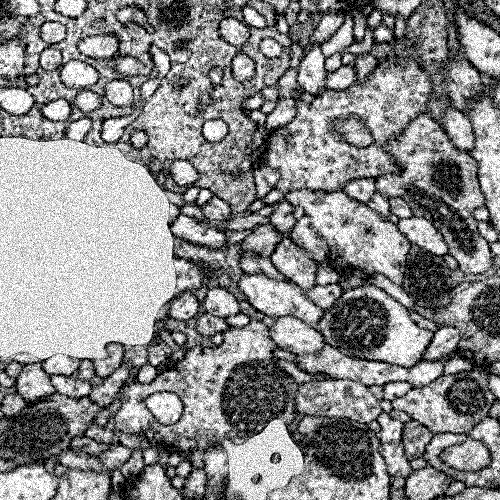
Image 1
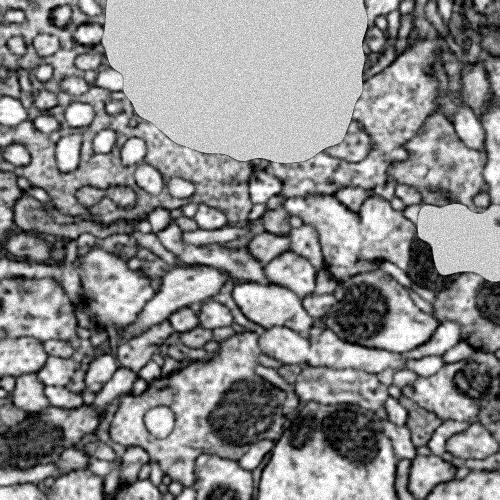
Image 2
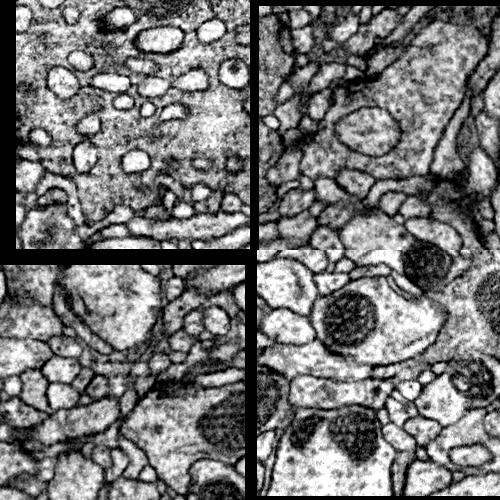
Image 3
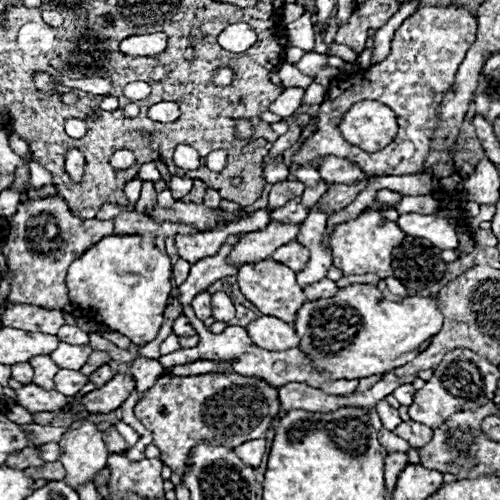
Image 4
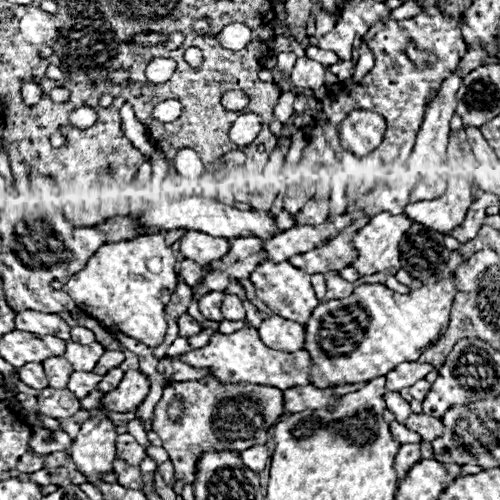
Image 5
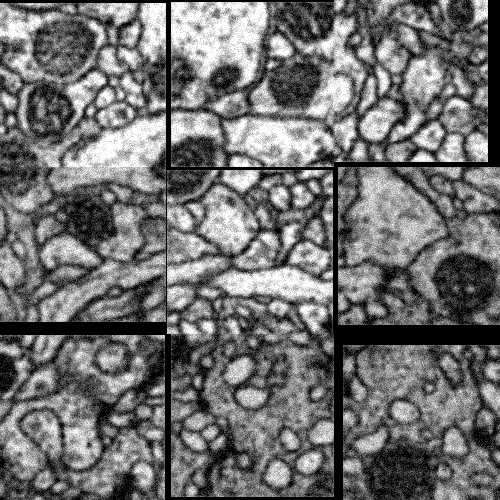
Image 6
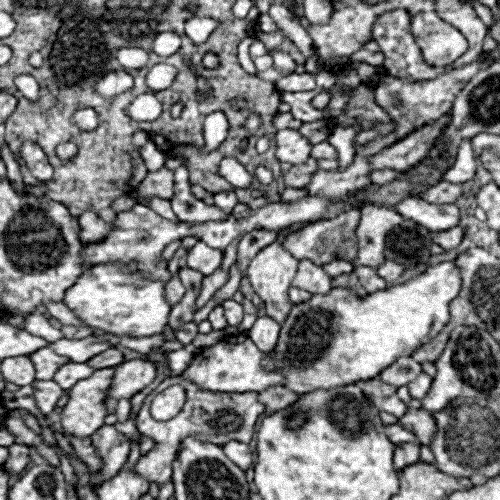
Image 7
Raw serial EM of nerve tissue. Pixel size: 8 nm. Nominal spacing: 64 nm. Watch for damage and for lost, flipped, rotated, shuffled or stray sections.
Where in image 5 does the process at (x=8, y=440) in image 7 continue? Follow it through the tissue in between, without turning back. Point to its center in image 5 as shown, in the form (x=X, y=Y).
(x=44, y=441)

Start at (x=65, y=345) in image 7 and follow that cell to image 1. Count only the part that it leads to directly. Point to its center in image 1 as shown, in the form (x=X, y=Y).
(x=64, y=360)

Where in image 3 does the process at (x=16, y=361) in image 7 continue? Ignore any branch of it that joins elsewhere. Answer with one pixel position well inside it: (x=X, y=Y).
(x=12, y=384)

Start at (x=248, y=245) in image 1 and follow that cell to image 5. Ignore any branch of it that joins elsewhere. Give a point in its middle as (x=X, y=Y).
(x=316, y=213)

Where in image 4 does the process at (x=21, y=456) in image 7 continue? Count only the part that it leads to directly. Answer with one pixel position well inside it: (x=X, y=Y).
(x=49, y=452)

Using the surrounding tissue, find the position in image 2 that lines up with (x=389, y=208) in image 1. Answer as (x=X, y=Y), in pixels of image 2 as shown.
(x=395, y=196)

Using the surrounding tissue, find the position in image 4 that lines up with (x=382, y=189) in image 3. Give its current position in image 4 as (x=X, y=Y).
(x=374, y=186)

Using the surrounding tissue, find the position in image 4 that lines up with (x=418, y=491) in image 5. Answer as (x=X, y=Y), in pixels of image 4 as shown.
(x=404, y=495)

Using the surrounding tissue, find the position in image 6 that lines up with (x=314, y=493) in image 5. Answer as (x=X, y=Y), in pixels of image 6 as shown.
(x=221, y=8)

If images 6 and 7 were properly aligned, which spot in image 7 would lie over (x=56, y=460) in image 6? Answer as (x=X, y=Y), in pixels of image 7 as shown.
(x=421, y=15)

